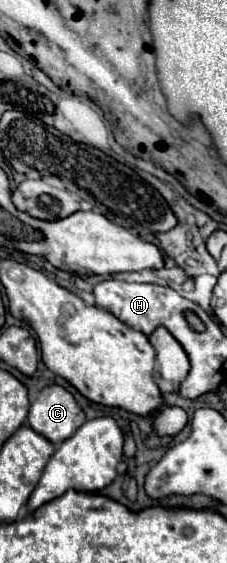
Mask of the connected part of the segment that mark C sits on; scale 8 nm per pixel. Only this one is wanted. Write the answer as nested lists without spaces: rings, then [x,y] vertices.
[[[58,384],[46,386],[28,412],[30,428],[48,438],[52,444],[60,444],[70,438],[84,422],[86,414],[80,404]]]

